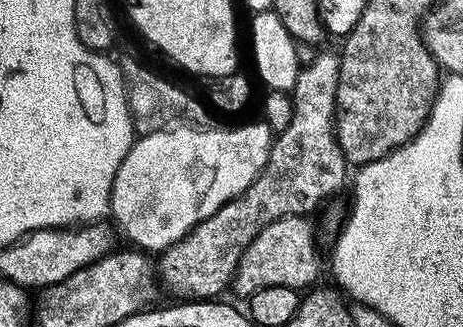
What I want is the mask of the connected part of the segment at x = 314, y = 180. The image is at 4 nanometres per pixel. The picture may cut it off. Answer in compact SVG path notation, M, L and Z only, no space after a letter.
M330 51L323 55L318 55L310 64L303 66L298 72L298 80L292 92L294 101L294 112L292 113L292 125L288 129L277 132L276 138L272 143L272 150L264 169L244 189L241 195L230 199L212 217L200 221L189 231L179 243L174 243L166 251L161 252L162 259L156 263L156 275L162 283L177 298L182 301L210 301L222 290L231 286L234 278L234 271L238 267L240 257L248 245L264 229L264 225L272 225L272 221L280 221L280 217L289 215L309 216L310 211L317 209L321 203L326 203L342 186L347 186L348 175L346 179L346 170L348 164L344 153L338 144L338 138L334 132L334 117L336 114L336 104L334 94L338 88L338 74L340 65L338 64L339 56Z

